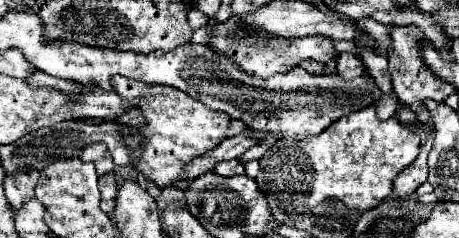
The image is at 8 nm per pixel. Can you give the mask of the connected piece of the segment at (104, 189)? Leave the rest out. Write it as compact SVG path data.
M109 172L109 174L101 176L99 178L99 188L101 188L101 210L109 214L113 210L113 200L117 196L117 180L115 180L115 174Z

